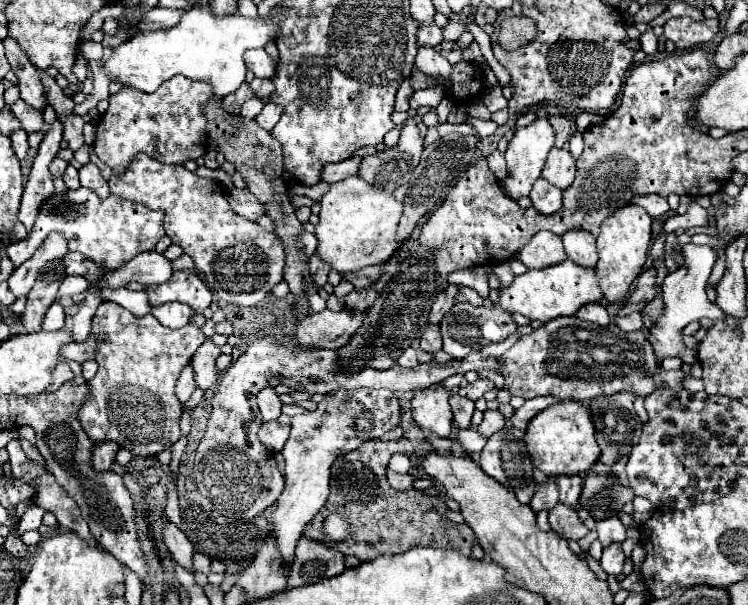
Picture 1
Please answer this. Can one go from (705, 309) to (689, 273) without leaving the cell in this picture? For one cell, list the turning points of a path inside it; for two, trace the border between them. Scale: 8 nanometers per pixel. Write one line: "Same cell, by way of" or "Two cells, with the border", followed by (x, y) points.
Same cell, by way of (687, 292)

